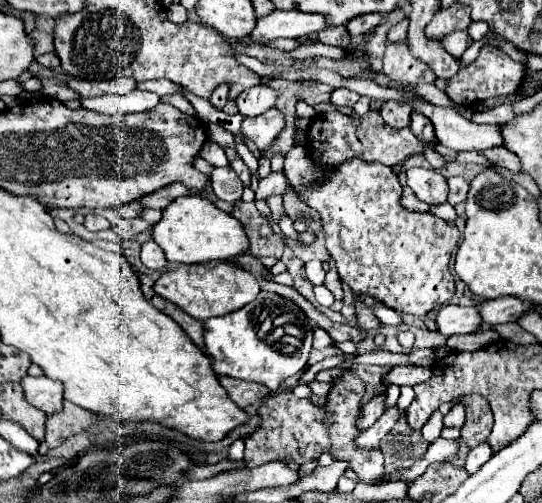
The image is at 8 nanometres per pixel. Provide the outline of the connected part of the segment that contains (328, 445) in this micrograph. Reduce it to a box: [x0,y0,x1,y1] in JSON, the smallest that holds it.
[244,370,384,484]

